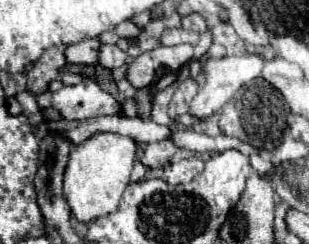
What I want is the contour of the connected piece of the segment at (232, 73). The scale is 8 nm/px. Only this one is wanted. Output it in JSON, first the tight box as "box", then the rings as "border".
{"box":[191,54,265,118],"border":[[[241,54],[225,56],[219,60],[207,60],[203,64],[207,82],[191,102],[191,114],[197,118],[207,118],[219,112],[221,106],[229,102],[243,84],[255,80],[261,74],[263,66],[265,58],[259,54]]]}

